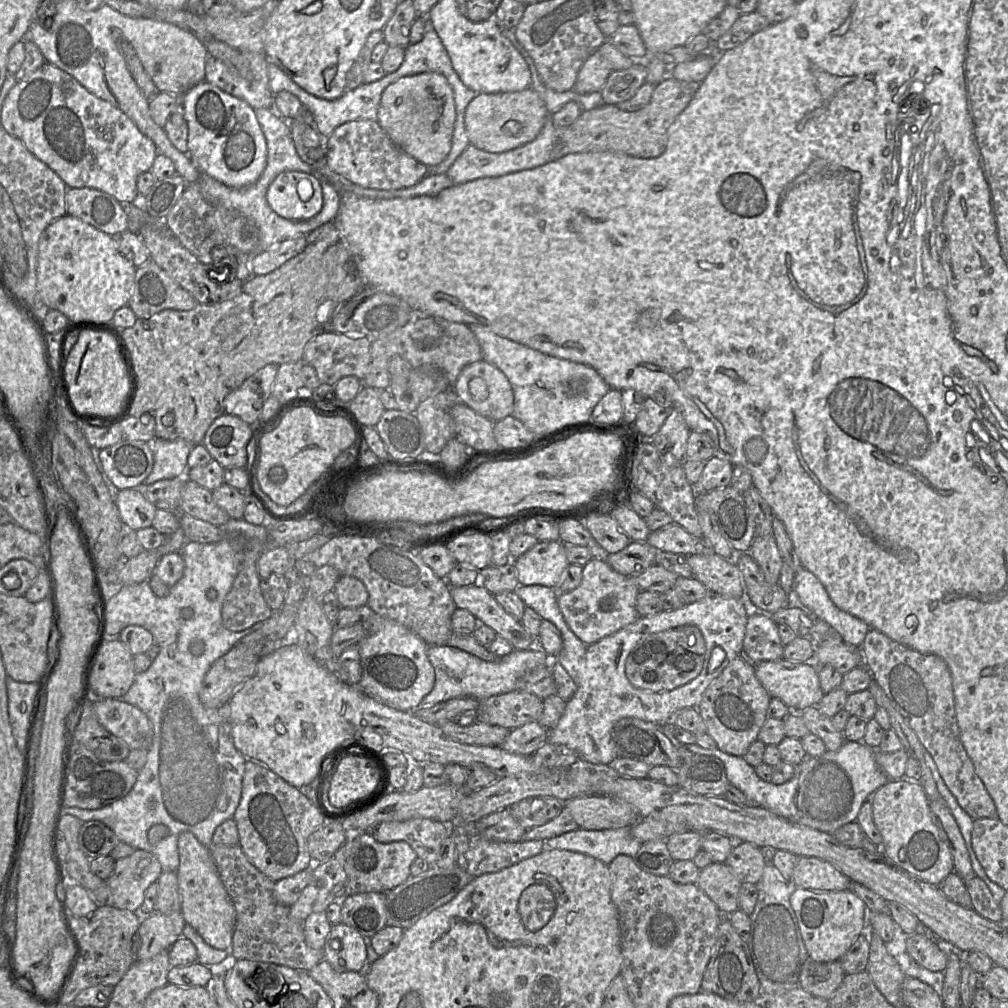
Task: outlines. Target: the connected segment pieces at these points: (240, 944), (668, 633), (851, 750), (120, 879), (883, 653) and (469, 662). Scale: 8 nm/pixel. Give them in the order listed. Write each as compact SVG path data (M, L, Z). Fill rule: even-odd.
M211 845L207 848L210 849L220 878L235 907L236 925L230 948L230 961L246 959L309 971L323 960L323 949L321 951L315 950L307 945L304 936L303 923L294 920L290 916L290 906L280 904L276 901L273 893L275 881L260 872L248 860L240 845Z
M679 626L643 637L630 651L625 674L630 683L638 689L652 692L671 691L695 679L701 672L706 645L698 627Z
M845 741L837 751L827 750L820 757L807 756L799 765L795 766L794 776L781 785L775 785L762 780L755 772L755 768L748 764L742 756L731 755L718 748L705 749L696 743L684 746L693 754L719 758L725 766L729 782L741 790L754 805L766 808L790 822L808 826L831 835L841 826L855 822L862 804L869 801L872 794L889 781L888 776L876 763L875 750L878 749L872 749L862 741Z
M135 850L131 855L116 860L114 871L106 880L111 893L111 904L119 909L139 912L147 888L158 881L162 872L163 869L157 858L152 852L145 850Z
M874 628L867 632L860 651L862 664L932 756L942 779L961 808L974 820L997 818L994 801L960 739L952 675L947 663L935 654L909 648Z
M448 645L429 646L427 656L435 670L435 683L419 707L430 707L451 698L463 696L475 697L482 701L491 696L521 689L521 680L536 668L548 666L552 670L551 657L540 647L527 650L514 649L510 654L494 662L482 660L471 653Z

